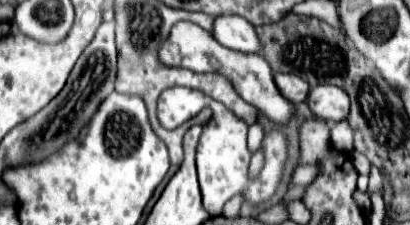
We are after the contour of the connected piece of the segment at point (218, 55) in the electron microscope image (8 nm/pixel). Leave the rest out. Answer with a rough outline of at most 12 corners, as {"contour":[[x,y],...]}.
{"contour":[[193,22],[161,46],[167,66],[223,74],[273,122],[293,114],[259,54],[225,48]]}

